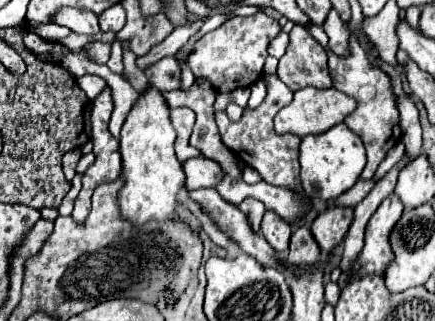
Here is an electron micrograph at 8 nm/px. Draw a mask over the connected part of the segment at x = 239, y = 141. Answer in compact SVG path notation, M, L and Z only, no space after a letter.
M265 75L267 85L267 97L257 109L245 109L241 121L233 123L227 119L225 111L215 113L215 121L219 127L221 141L249 167L259 171L259 175L271 183L271 185L285 185L293 187L299 193L303 193L299 185L299 143L301 139L297 135L279 135L273 129L273 117L279 109L289 105L293 101L293 91L277 77L277 75Z

